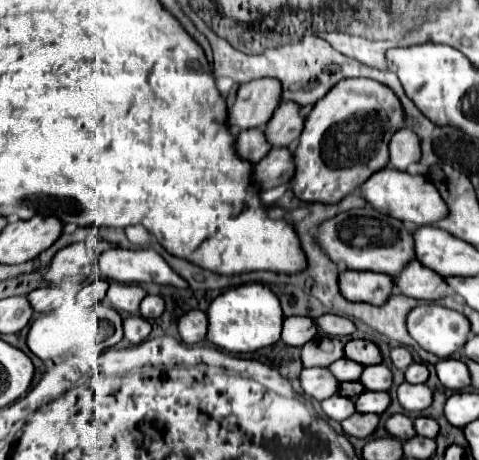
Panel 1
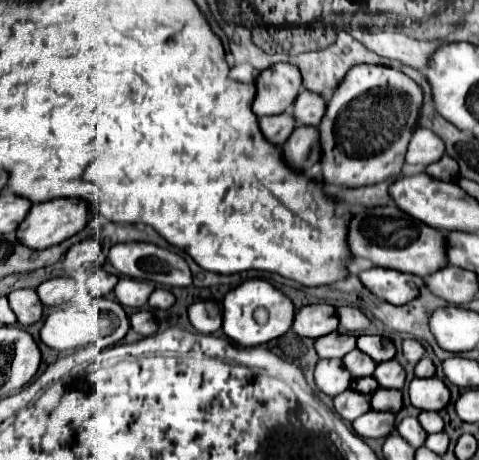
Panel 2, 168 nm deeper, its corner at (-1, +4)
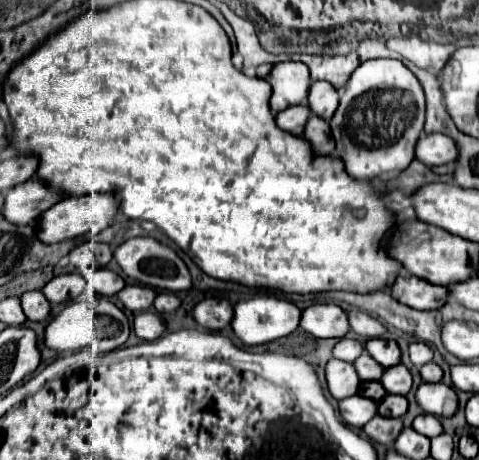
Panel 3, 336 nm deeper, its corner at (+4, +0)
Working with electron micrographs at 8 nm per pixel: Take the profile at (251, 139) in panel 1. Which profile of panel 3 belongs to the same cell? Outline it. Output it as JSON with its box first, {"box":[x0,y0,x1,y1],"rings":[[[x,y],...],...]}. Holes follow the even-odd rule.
{"box":[275,105,309,137],"rings":[[[295,105],[295,107],[289,107],[281,113],[277,113],[275,123],[277,123],[277,127],[281,127],[281,131],[287,131],[295,137],[301,137],[303,127],[307,123],[307,117],[309,117],[309,109],[301,107],[301,105]]]}

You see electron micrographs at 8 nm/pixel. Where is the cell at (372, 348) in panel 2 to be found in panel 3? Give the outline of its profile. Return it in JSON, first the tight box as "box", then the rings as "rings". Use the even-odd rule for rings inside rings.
{"box":[365,339,401,367],"rings":[[[369,339],[365,343],[365,351],[381,365],[381,367],[393,367],[399,363],[401,351],[395,341],[387,339]]]}

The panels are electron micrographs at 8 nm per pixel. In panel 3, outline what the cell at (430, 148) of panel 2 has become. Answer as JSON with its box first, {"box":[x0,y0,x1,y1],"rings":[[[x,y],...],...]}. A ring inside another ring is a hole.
{"box":[415,133,457,167],"rings":[[[443,133],[421,135],[415,145],[415,159],[425,163],[427,167],[447,165],[457,159],[457,147],[453,139],[449,139]]]}

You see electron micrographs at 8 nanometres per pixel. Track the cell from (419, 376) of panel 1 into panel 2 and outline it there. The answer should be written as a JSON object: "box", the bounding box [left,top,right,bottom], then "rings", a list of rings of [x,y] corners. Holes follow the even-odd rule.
{"box":[416,357,436,377],"rings":[[[424,357],[418,365],[416,365],[416,377],[432,377],[436,373],[436,367],[434,367],[434,363],[428,359],[428,357]]]}

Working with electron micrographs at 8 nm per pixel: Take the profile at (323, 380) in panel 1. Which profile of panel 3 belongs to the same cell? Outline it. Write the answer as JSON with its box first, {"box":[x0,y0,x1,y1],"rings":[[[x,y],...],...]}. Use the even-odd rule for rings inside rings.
{"box":[325,359,359,399],"rings":[[[331,359],[325,367],[325,377],[327,377],[327,389],[335,399],[351,397],[357,393],[359,379],[351,363]]]}

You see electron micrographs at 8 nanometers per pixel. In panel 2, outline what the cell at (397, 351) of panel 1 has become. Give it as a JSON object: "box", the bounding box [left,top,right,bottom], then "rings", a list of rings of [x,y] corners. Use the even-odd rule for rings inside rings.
{"box":[402,339,426,365],"rings":[[[406,339],[404,345],[402,345],[402,349],[404,349],[406,359],[408,359],[412,365],[416,365],[416,363],[424,357],[424,353],[426,353],[426,349],[422,347],[422,343],[416,341],[416,339]]]}

